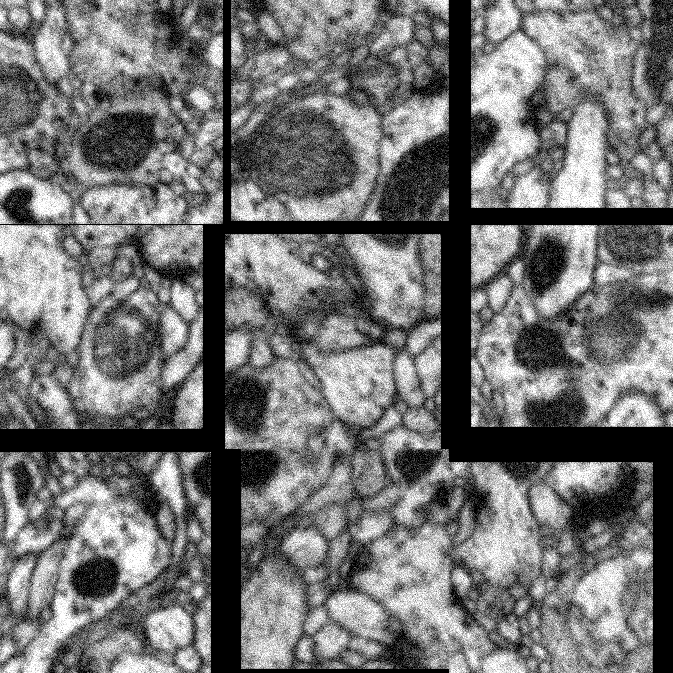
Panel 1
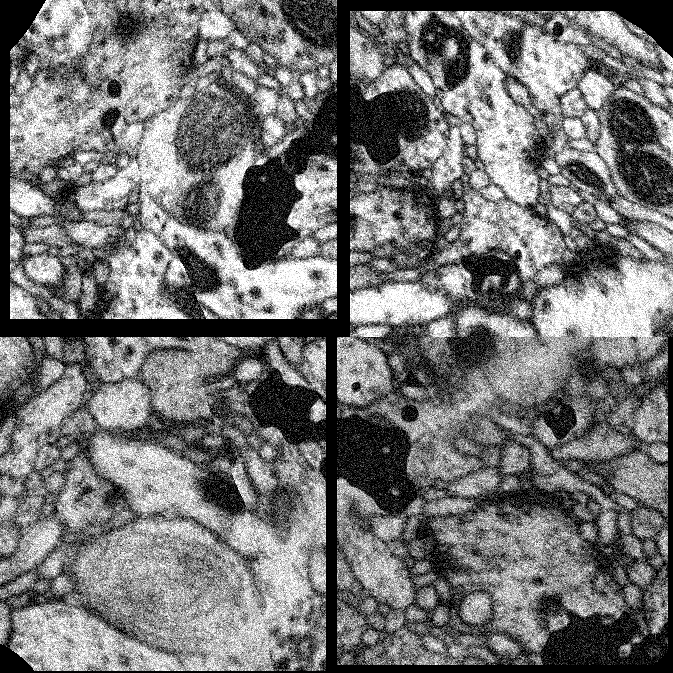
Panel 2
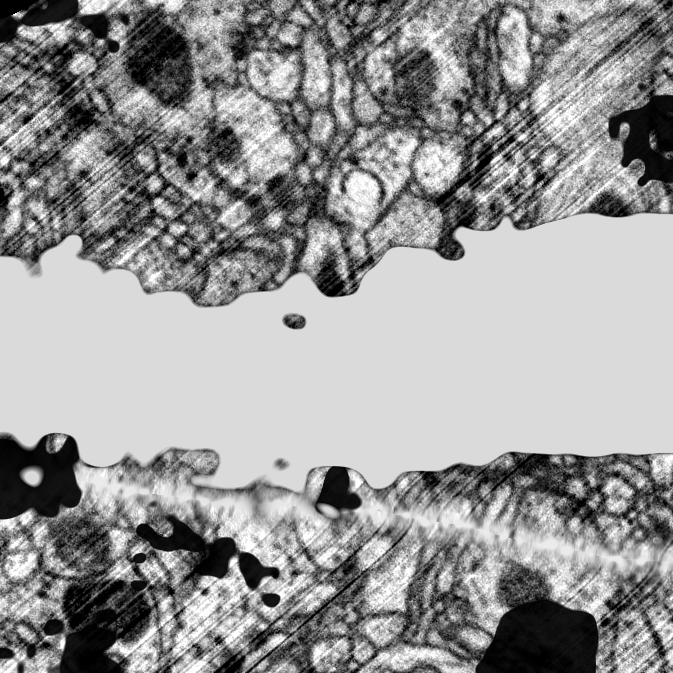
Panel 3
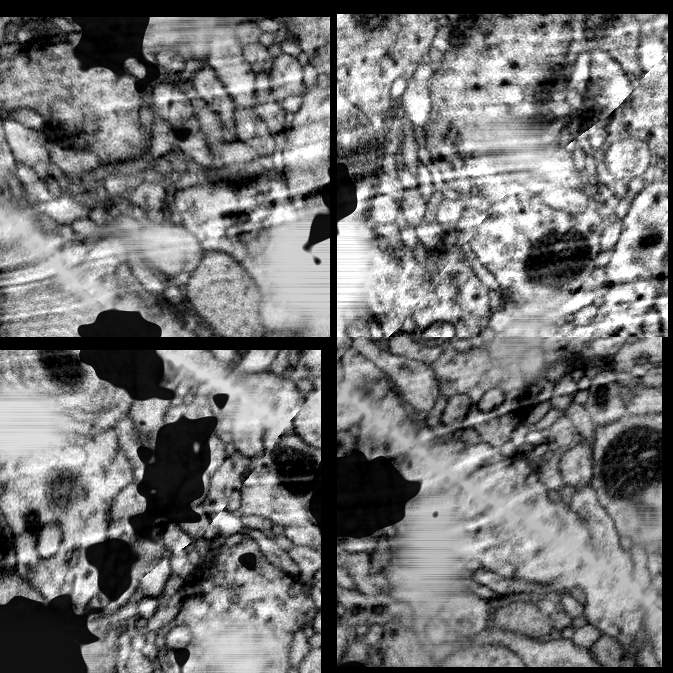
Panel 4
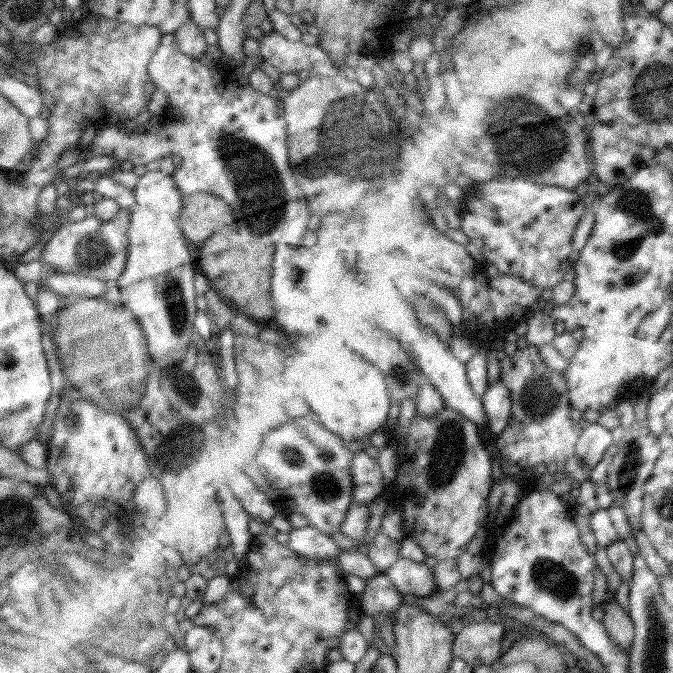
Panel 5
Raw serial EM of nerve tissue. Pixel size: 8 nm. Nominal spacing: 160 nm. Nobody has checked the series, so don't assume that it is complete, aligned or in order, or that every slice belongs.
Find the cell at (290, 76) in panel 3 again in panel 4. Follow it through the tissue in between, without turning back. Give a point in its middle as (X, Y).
(287, 75)

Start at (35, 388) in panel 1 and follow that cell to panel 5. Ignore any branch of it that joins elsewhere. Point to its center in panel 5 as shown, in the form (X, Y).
(594, 440)

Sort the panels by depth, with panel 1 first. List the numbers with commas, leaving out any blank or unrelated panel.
1, 5, 2, 4, 3

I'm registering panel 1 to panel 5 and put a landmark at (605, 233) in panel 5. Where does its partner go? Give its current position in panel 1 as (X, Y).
(55, 214)

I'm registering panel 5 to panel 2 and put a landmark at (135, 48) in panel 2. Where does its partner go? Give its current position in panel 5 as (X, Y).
(365, 5)

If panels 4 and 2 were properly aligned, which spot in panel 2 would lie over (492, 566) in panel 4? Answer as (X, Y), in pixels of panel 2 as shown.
(639, 352)

